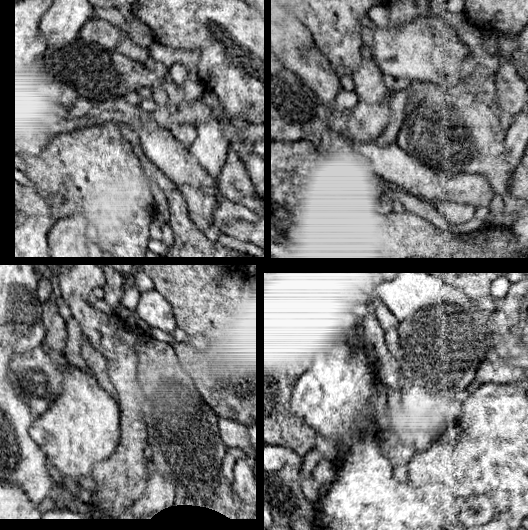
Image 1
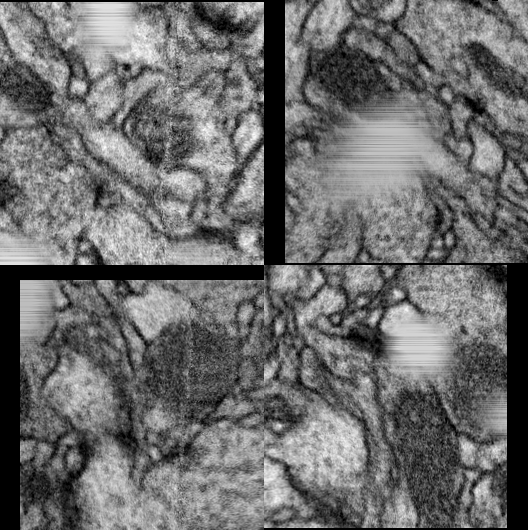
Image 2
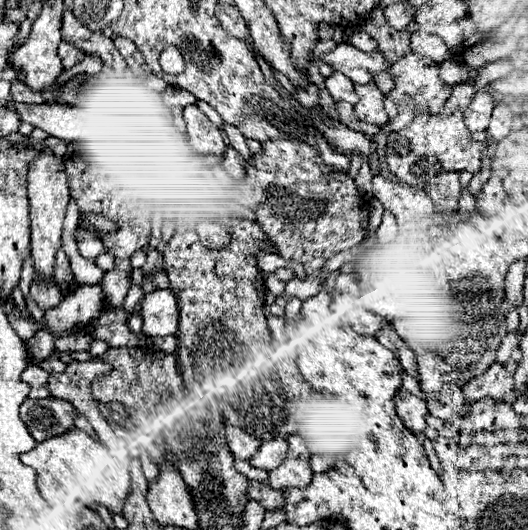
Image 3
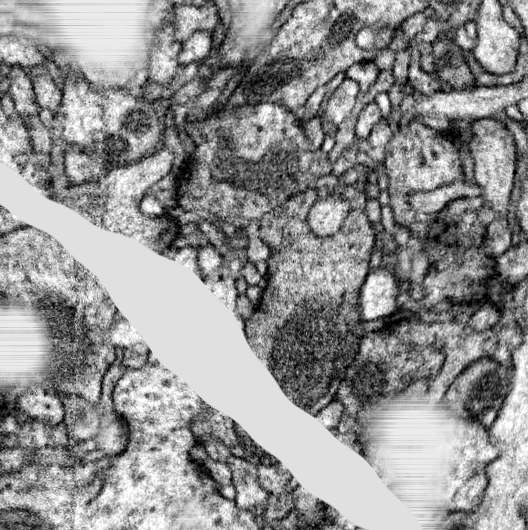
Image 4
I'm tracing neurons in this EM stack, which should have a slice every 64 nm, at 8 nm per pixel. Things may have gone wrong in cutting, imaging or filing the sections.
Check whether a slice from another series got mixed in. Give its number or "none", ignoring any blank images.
none

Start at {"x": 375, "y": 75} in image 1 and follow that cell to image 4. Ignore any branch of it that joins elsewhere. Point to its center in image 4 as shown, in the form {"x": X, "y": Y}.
{"x": 195, "y": 49}

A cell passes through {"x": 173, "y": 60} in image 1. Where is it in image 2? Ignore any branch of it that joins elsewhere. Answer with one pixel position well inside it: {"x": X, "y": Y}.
{"x": 430, "y": 79}

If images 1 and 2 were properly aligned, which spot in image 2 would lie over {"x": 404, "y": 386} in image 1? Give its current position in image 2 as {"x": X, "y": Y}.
{"x": 145, "y": 405}

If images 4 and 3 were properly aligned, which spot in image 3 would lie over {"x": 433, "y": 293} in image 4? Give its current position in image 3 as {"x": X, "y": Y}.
{"x": 105, "y": 332}

